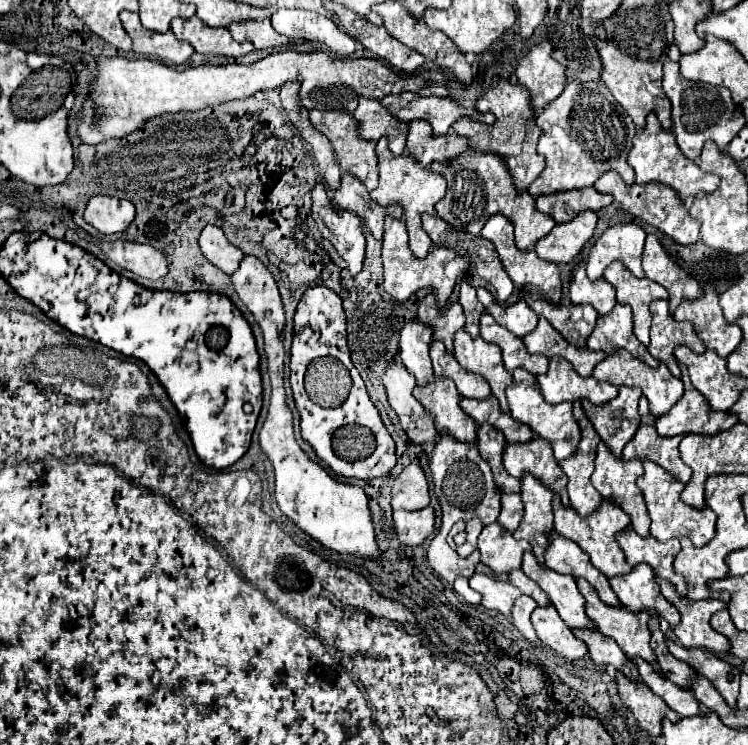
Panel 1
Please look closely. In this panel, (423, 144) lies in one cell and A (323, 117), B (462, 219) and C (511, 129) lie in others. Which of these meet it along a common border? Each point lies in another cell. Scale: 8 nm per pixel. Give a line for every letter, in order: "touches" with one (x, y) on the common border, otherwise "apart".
A: apart
B: touches (447, 161)
C: touches (461, 136)

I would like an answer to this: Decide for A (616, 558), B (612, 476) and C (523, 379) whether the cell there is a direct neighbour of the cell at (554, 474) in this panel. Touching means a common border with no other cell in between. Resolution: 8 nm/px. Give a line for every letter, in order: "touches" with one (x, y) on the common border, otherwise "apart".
A: touches (560, 500)
B: apart
C: touches (551, 448)

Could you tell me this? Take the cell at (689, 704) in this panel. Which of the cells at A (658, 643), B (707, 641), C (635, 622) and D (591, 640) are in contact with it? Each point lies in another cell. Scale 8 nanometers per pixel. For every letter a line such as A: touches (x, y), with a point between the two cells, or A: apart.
A: touches (669, 679)
B: apart
C: touches (644, 660)
D: touches (637, 669)

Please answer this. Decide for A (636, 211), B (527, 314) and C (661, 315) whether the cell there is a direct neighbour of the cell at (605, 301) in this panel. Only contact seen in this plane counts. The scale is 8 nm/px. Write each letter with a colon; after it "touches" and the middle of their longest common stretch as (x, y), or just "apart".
A: apart
B: apart
C: apart

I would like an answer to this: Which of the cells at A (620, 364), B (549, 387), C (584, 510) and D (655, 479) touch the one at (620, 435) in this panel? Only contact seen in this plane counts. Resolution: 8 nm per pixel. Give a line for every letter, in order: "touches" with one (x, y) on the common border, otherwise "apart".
A: touches (634, 387)
B: touches (604, 402)
C: touches (590, 420)
D: apart

